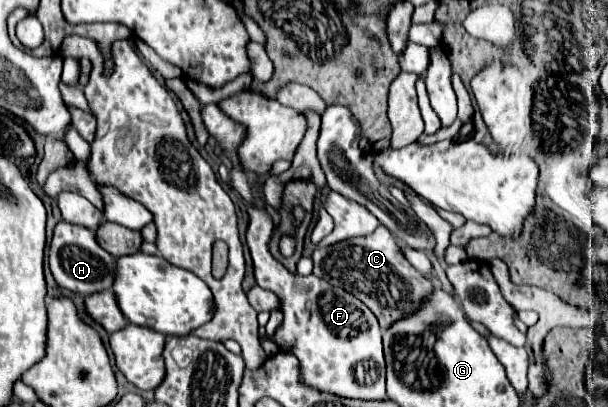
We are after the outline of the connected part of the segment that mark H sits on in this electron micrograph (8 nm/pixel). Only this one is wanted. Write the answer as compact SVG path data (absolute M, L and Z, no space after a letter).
M59 222L53 230L53 240L49 246L49 270L61 288L67 288L81 296L89 296L93 292L111 288L115 276L115 256L99 248L99 244L95 242L95 232L91 232L89 228Z

